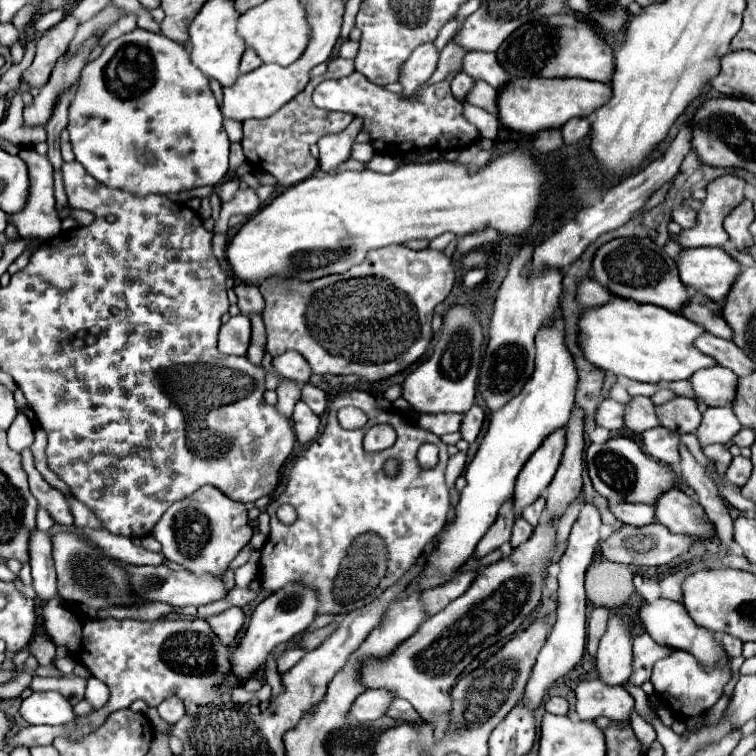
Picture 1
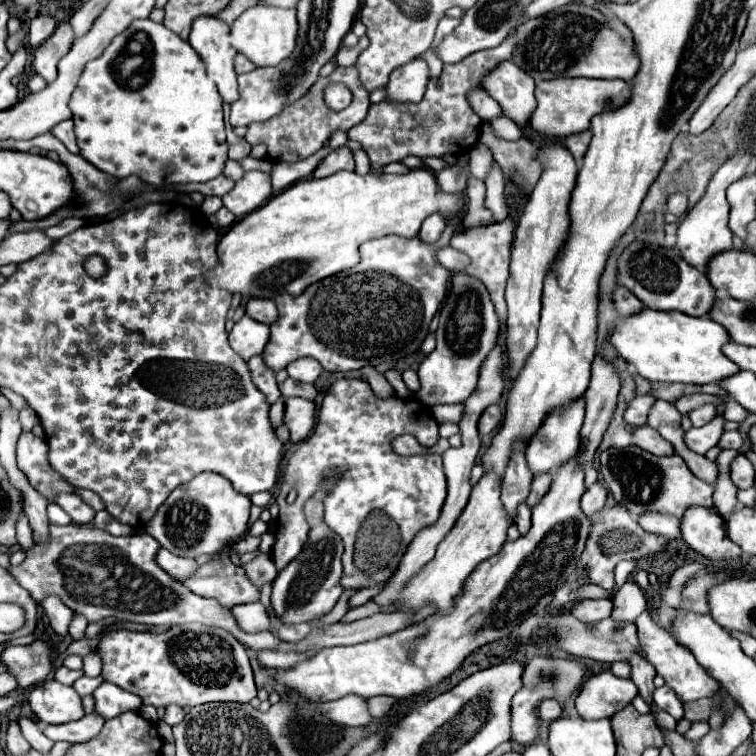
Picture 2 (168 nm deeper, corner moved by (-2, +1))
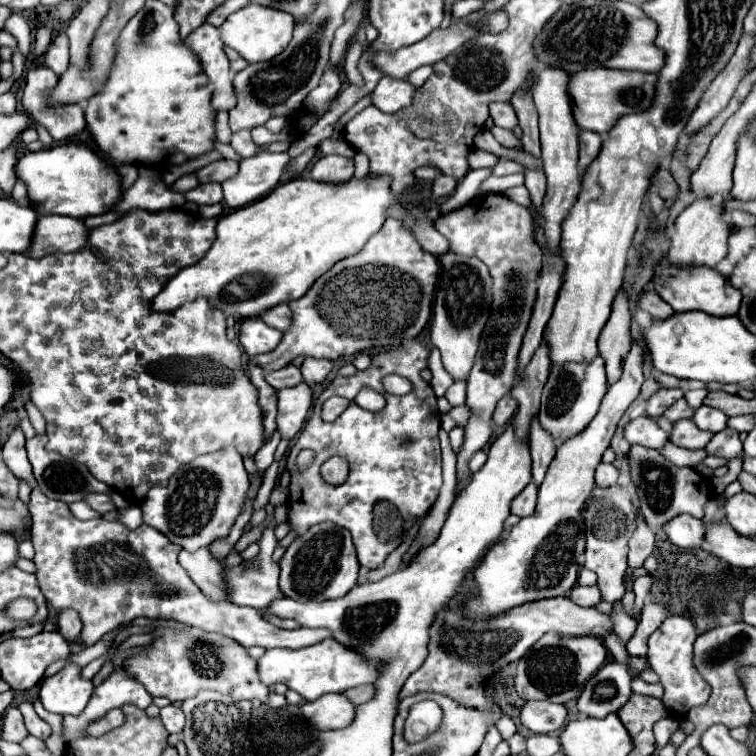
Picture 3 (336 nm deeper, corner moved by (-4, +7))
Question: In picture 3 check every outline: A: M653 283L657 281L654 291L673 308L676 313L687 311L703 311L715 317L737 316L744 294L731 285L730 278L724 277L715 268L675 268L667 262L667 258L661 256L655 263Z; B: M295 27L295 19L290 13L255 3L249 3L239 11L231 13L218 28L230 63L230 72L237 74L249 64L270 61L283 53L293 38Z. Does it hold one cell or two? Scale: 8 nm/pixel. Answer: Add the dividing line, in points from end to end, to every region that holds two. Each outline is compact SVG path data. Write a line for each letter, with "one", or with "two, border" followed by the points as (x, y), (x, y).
A: one
B: two, border (224, 46), (230, 46), (250, 63)

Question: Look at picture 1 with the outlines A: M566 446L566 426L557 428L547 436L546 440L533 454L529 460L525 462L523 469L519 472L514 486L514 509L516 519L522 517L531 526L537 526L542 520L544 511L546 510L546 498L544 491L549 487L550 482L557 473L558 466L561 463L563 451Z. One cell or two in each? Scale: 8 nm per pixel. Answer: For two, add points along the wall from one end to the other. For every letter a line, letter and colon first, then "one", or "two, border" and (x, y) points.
A: two, border (543, 493), (537, 496), (520, 512), (521, 516)

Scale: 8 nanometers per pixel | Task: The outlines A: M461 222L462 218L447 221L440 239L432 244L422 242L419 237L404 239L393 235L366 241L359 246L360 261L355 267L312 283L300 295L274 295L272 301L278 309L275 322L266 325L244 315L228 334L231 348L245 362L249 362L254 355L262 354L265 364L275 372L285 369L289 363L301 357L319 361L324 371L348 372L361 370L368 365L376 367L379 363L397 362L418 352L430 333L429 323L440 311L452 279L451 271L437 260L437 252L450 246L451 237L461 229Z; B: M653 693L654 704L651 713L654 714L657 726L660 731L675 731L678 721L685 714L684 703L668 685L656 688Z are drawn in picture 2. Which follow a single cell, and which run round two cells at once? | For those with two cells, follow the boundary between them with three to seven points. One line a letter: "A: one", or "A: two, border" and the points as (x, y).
A: two, border (269, 325), (268, 341), (262, 354)
B: two, border (654, 704), (665, 710), (677, 722)

